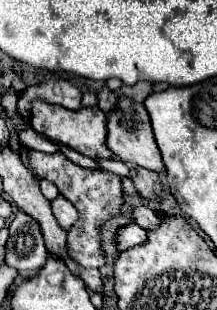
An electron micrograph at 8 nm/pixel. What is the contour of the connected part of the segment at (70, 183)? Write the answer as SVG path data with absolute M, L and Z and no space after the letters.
M28 151L30 169L48 181L52 181L58 191L78 209L78 221L68 229L68 253L74 261L78 261L82 267L102 267L106 263L102 245L100 245L100 233L104 223L122 213L124 197L122 197L122 177L102 171L102 169L84 169L76 163L72 163L64 153L40 153L40 151Z

